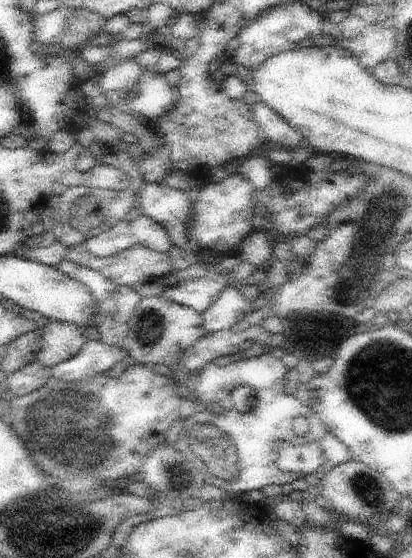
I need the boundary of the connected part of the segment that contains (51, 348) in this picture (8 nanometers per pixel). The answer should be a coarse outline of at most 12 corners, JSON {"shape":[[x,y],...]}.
{"shape":[[50,320],[37,361],[49,369],[89,341],[84,326]]}

